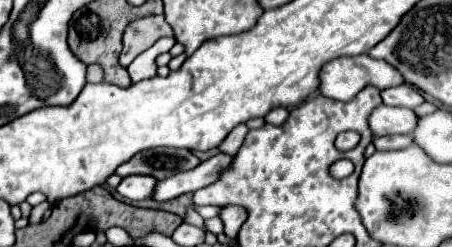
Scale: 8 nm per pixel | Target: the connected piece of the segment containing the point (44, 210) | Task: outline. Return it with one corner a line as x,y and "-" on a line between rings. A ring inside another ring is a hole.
41,202
39,206
35,206
31,210
31,216
29,216
29,224
43,224
49,216
51,216
51,204
49,202

